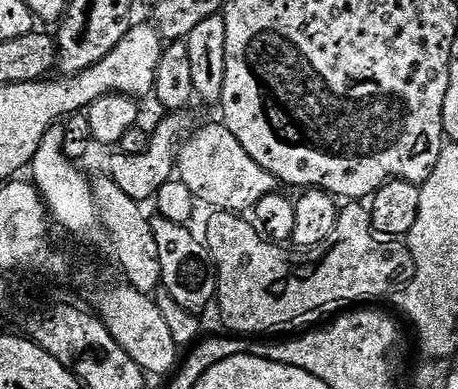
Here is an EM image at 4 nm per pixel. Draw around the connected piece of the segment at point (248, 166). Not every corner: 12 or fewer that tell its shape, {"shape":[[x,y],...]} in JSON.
{"shape":[[225,124],[178,147],[176,174],[214,212],[275,193]]}

